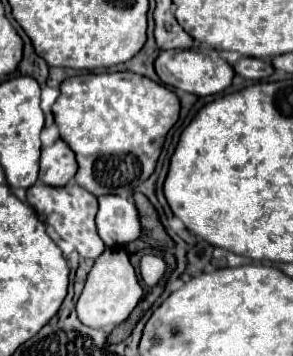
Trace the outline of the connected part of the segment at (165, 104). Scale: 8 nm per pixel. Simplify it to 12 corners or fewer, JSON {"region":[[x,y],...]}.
{"region":[[79,74],[51,110],[75,182],[131,198],[179,118],[141,74]]}

